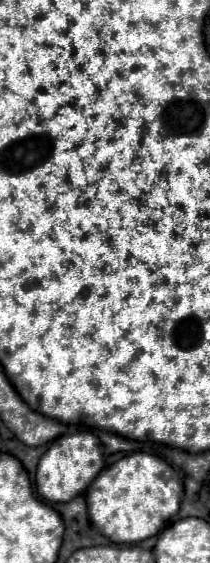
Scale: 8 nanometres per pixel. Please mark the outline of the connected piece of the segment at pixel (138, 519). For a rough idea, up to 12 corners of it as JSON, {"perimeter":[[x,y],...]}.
{"perimeter":[[132,453],[86,491],[114,543],[158,535],[184,487],[158,455]]}

